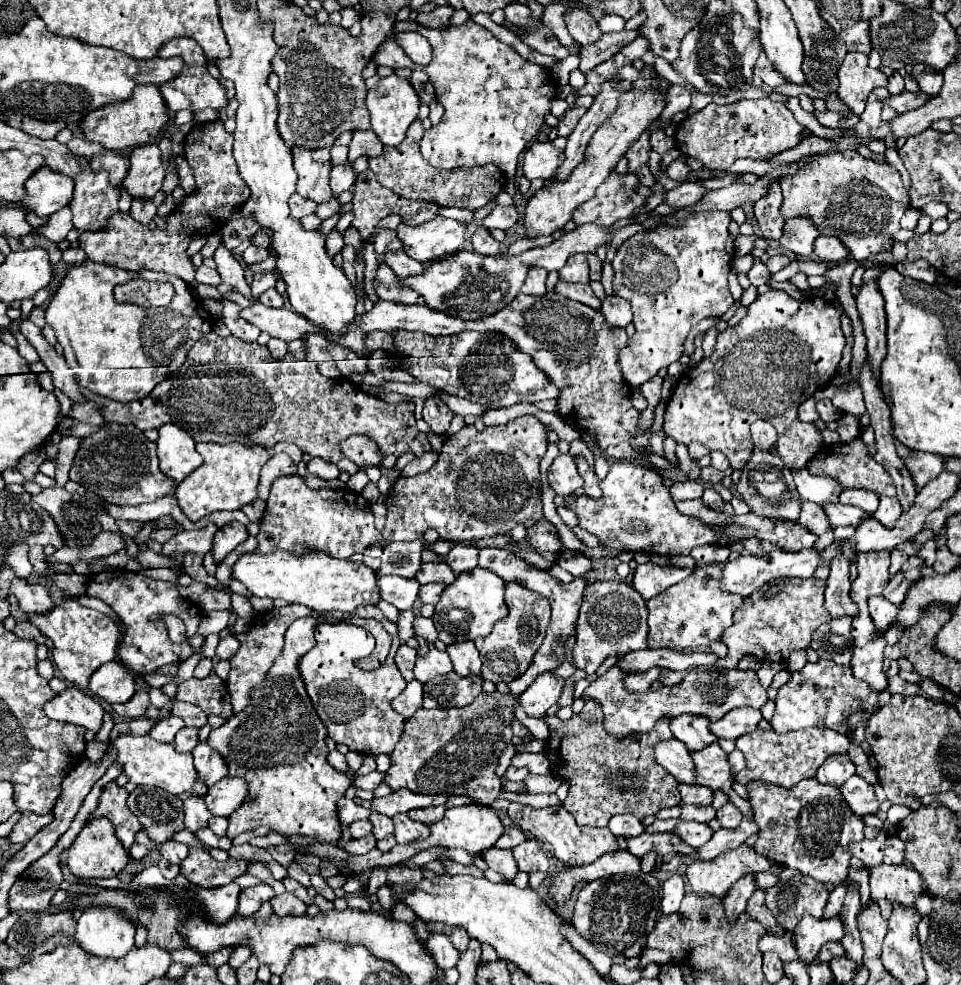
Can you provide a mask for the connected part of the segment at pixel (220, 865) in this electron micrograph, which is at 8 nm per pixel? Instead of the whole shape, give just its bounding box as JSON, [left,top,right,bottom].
[180,846,248,888]

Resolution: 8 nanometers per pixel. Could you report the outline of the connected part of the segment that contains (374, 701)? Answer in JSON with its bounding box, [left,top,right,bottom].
[300,606,406,754]

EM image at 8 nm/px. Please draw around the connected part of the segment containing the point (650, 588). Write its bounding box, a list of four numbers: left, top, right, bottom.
[632,562,694,600]

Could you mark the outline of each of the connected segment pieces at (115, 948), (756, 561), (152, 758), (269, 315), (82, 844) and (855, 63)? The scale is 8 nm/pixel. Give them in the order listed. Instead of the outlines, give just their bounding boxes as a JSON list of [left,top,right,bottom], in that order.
[[74,906,134,958],[720,546,834,596],[108,734,208,796],[242,302,322,342],[68,818,126,880],[838,52,888,114]]

